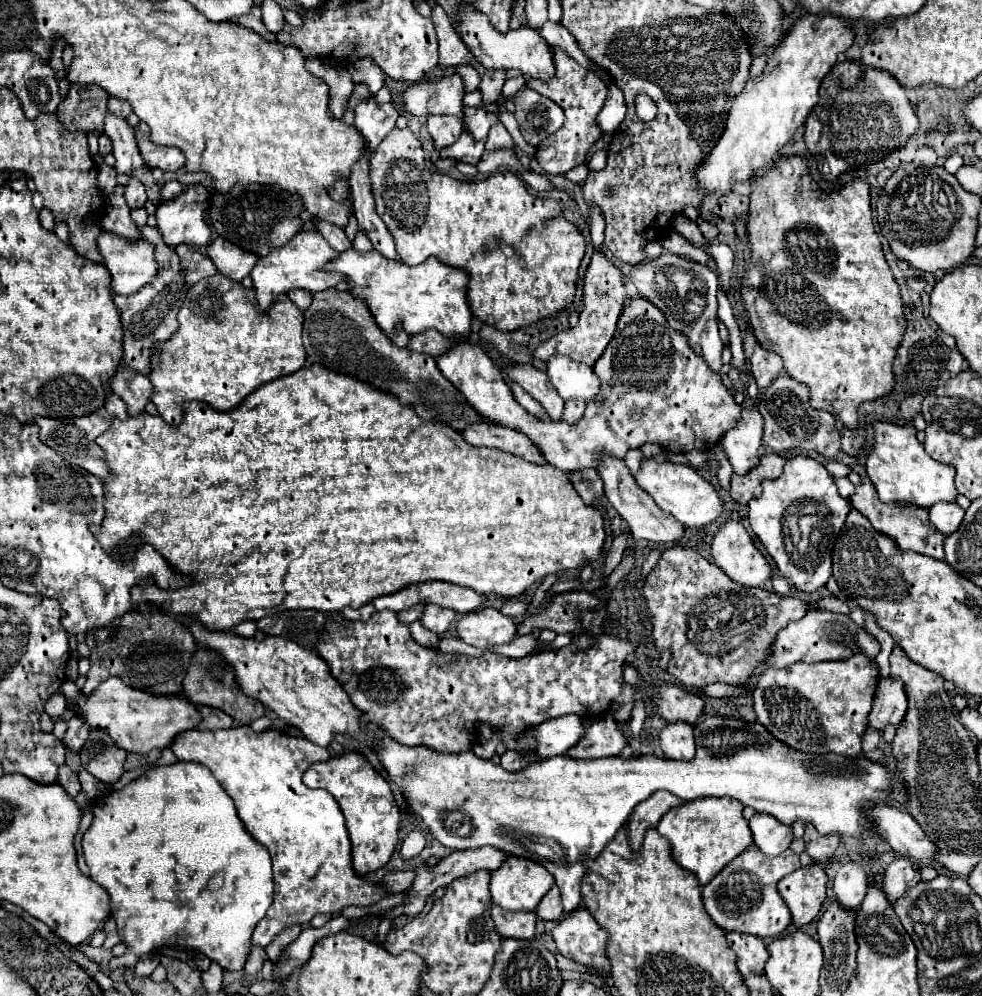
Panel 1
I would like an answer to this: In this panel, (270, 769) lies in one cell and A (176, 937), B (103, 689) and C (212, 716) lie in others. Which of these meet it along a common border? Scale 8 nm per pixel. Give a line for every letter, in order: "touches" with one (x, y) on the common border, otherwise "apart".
A: touches (247, 832)
B: touches (181, 732)
C: touches (215, 729)

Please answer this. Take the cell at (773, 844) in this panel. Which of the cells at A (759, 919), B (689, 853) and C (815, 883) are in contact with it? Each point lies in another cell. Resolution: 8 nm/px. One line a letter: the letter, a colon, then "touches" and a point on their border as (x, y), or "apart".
A: touches (768, 854)
B: touches (751, 833)
C: apart

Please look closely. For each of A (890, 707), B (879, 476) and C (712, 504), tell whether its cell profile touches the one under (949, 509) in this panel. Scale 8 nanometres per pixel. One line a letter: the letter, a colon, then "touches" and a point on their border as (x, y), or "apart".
A: apart
B: touches (941, 501)
C: apart

